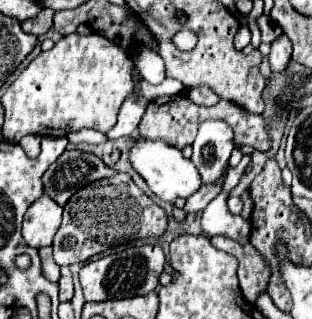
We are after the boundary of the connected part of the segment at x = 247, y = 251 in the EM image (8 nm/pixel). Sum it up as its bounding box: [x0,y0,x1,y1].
[211,237,269,303]

